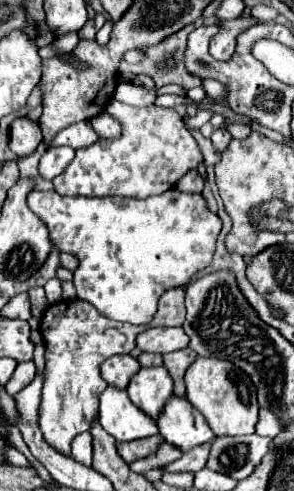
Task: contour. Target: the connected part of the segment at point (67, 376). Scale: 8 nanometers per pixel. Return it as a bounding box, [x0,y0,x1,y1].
[39,300,147,456]

